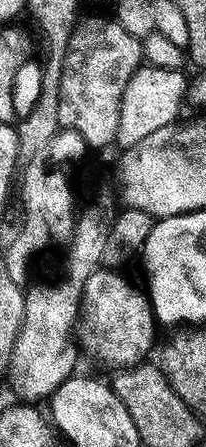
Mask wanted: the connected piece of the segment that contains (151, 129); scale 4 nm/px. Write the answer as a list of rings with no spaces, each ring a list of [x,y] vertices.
[[[147,63],[140,66],[130,79],[130,83],[126,85],[125,94],[122,95],[122,111],[118,113],[118,135],[115,139],[117,146],[135,150],[151,142],[155,138],[152,136],[162,132],[167,125],[177,124],[176,116],[179,115],[180,108],[186,105],[188,96],[189,78],[184,75],[184,69],[154,67]]]

